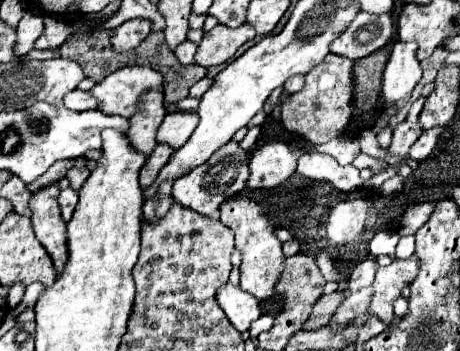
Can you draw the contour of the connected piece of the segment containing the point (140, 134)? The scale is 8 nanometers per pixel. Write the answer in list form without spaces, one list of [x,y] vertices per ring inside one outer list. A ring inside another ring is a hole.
[[[148,91],[140,97],[140,111],[130,117],[132,129],[128,131],[130,145],[134,151],[142,155],[150,155],[156,147],[156,131],[166,117],[164,109],[164,93],[162,91]]]

